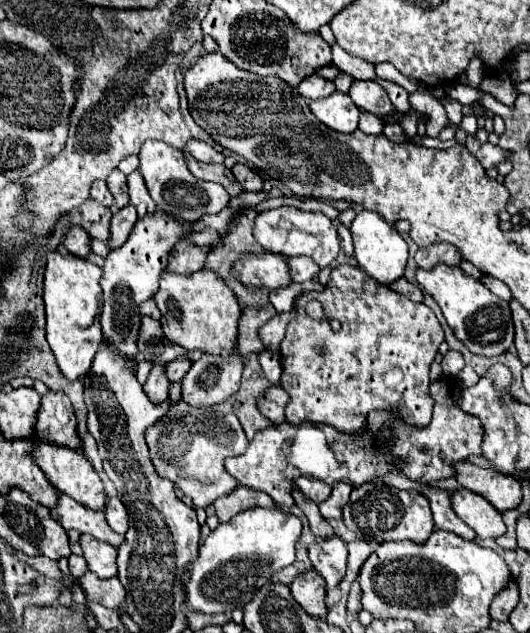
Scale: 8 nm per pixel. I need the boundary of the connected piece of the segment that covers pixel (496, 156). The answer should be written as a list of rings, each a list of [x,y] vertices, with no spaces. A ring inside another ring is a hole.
[[[474,135],[468,137],[468,151],[482,163],[484,169],[496,167],[498,163],[502,163],[502,161],[508,159],[506,151],[502,151],[500,147],[494,147],[494,145],[490,145],[490,143],[484,143],[484,145],[482,145],[482,143],[478,143],[478,141],[474,139]]]

